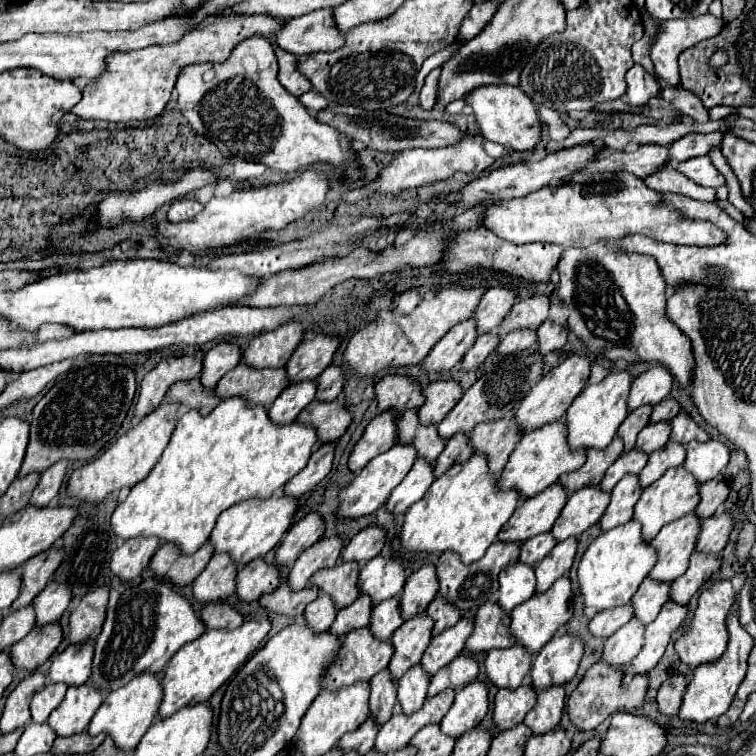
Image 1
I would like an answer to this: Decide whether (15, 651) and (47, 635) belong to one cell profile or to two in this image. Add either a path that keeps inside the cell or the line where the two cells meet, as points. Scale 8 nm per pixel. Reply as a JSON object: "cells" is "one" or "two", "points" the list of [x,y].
{"cells":"one","points":[[33,644]]}

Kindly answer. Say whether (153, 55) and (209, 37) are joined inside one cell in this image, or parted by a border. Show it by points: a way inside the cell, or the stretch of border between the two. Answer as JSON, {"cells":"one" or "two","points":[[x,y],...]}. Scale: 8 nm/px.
{"cells":"one","points":[[181,49]]}

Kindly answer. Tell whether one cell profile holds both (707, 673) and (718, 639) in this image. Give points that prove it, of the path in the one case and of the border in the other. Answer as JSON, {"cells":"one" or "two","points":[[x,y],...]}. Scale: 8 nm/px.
{"cells":"two","points":[[693,670],[702,664],[715,662],[724,655],[729,642],[727,619],[736,610]]}

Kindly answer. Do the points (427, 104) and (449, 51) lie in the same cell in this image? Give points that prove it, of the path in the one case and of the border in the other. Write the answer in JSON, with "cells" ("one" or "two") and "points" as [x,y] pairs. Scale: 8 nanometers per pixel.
{"cells":"two","points":[[417,101],[428,74],[436,68],[442,68]]}

